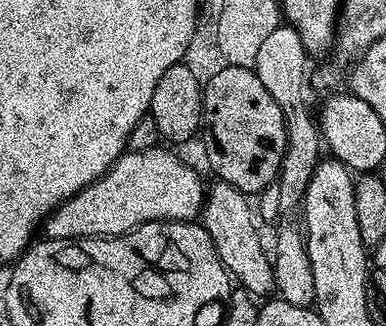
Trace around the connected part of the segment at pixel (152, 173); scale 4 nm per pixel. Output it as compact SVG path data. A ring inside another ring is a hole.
M159 146L152 150L139 152L125 151L112 167L99 180L80 190L54 209L44 221L45 235L52 240L76 240L79 238L105 238L122 236L133 228L153 220L189 220L193 221L202 211L204 183L198 172L190 164L185 164L169 147Z

